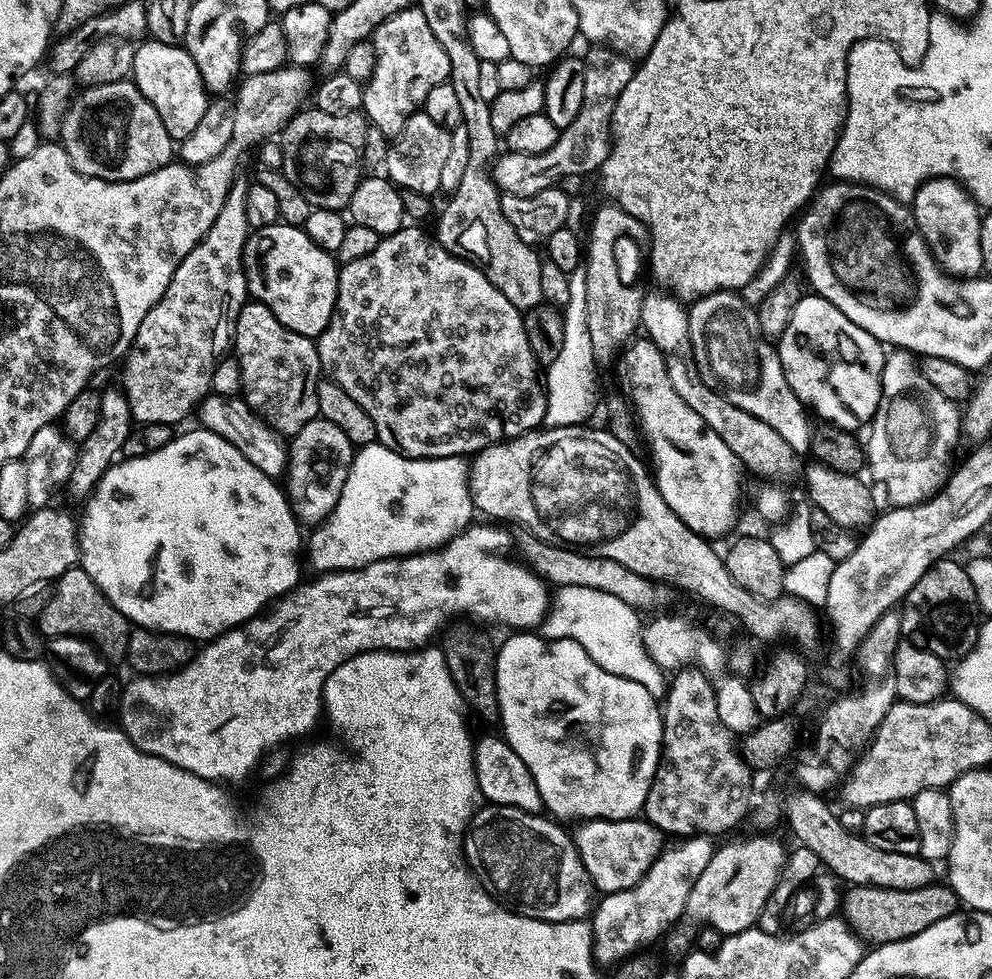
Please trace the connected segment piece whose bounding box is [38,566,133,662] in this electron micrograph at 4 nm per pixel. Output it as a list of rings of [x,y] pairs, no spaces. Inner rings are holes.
[[[79,566],[66,570],[51,589],[45,609],[38,617],[38,627],[45,637],[77,636],[88,640],[109,662],[123,661],[128,654],[128,643],[133,625],[102,594],[102,590]]]

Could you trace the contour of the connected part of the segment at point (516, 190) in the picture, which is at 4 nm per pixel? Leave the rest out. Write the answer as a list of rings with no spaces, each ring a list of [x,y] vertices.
[[[592,46],[589,49],[588,56],[583,57],[586,68],[586,94],[582,102],[582,110],[578,110],[578,118],[574,118],[574,122],[570,122],[570,126],[561,131],[558,142],[554,142],[554,146],[550,146],[550,150],[546,150],[542,154],[518,154],[505,151],[503,154],[497,155],[491,165],[490,175],[501,193],[510,196],[537,196],[542,190],[559,185],[560,179],[566,174],[580,174],[587,177],[590,172],[595,173],[604,165],[604,159],[608,156],[610,147],[614,106],[618,102],[622,90],[626,90],[626,86],[632,80],[634,64],[629,57],[621,56],[613,48]]]

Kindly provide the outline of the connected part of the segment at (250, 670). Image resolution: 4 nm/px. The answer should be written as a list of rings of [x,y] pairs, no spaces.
[[[468,526],[459,536],[453,536],[447,544],[439,550],[431,552],[417,552],[411,556],[401,556],[391,560],[379,560],[373,564],[367,564],[364,568],[344,568],[340,572],[328,572],[325,576],[320,576],[317,580],[305,579],[303,582],[291,588],[284,596],[275,601],[267,610],[260,613],[252,620],[244,624],[231,628],[229,632],[224,632],[216,637],[215,640],[207,641],[192,657],[192,661],[174,672],[165,672],[159,676],[137,675],[136,680],[127,681],[123,685],[123,692],[120,695],[118,715],[120,714],[119,727],[146,754],[162,758],[182,770],[186,770],[195,776],[201,776],[203,780],[213,782],[225,782],[224,780],[240,780],[260,759],[264,756],[267,748],[272,748],[275,744],[280,744],[283,740],[292,740],[295,736],[304,736],[316,724],[316,719],[322,716],[322,701],[324,699],[324,683],[338,666],[342,666],[350,658],[354,658],[360,652],[405,652],[415,650],[427,645],[428,640],[436,631],[441,631],[440,623],[444,620],[444,615],[452,616],[455,612],[469,612],[477,621],[497,620],[500,624],[509,624],[512,630],[532,630],[537,626],[543,625],[544,617],[548,614],[550,607],[550,588],[545,581],[541,580],[531,568],[523,563],[515,564],[512,560],[507,560],[504,556],[495,556],[494,553],[499,548],[504,548],[508,544],[508,536],[504,532],[499,532],[496,528],[476,528]]]

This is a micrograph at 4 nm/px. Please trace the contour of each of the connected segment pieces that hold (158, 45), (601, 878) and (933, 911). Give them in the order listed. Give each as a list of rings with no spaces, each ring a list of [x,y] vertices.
[[[147,40],[135,45],[131,79],[140,93],[148,99],[150,106],[158,110],[158,118],[162,118],[173,141],[179,142],[194,131],[202,114],[206,114],[210,93],[205,88],[202,74],[198,74],[198,66],[194,66],[194,58],[190,58],[187,48],[176,42],[163,44],[160,40]]]
[[[643,818],[630,820],[585,820],[579,825],[580,828],[574,832],[576,849],[586,866],[586,870],[592,878],[595,889],[602,894],[609,892],[621,892],[632,888],[647,874],[652,864],[661,855],[665,847],[665,833],[659,832],[653,824],[649,824]]]
[[[933,882],[918,890],[890,890],[889,888],[862,888],[852,886],[842,896],[842,916],[847,920],[848,927],[869,945],[889,944],[910,938],[914,934],[922,934],[926,926],[934,926],[942,918],[958,911],[956,893],[944,882]]]

